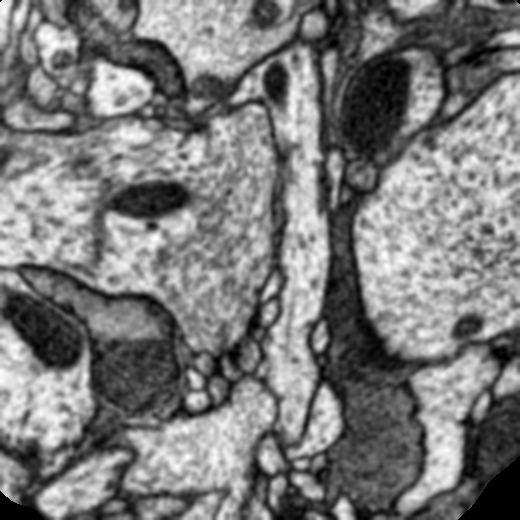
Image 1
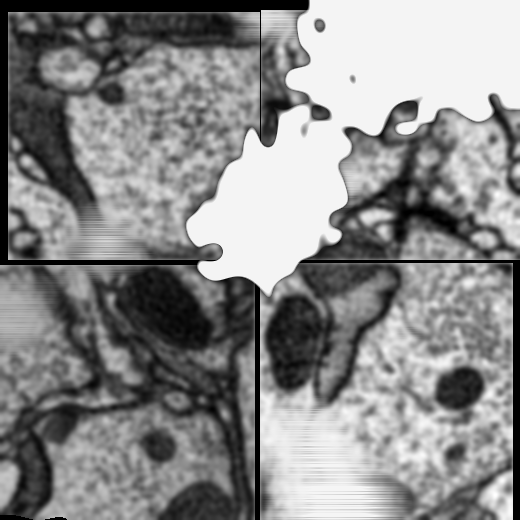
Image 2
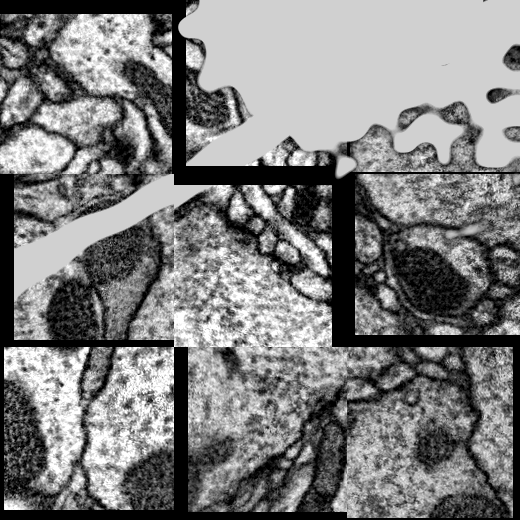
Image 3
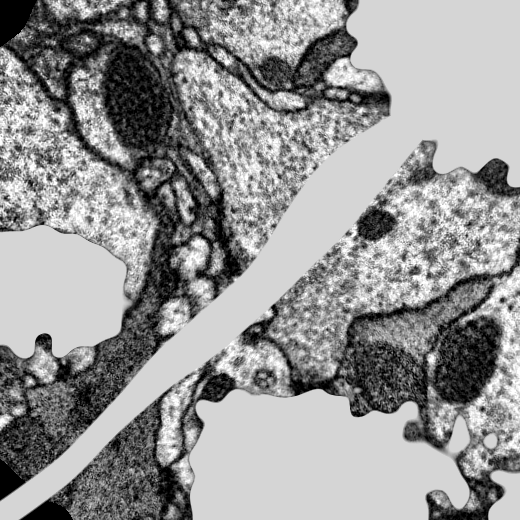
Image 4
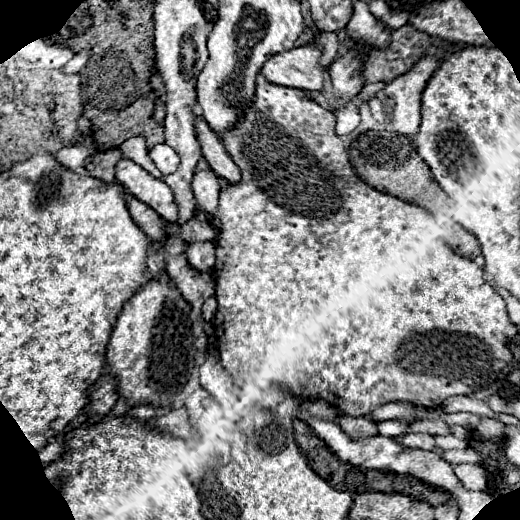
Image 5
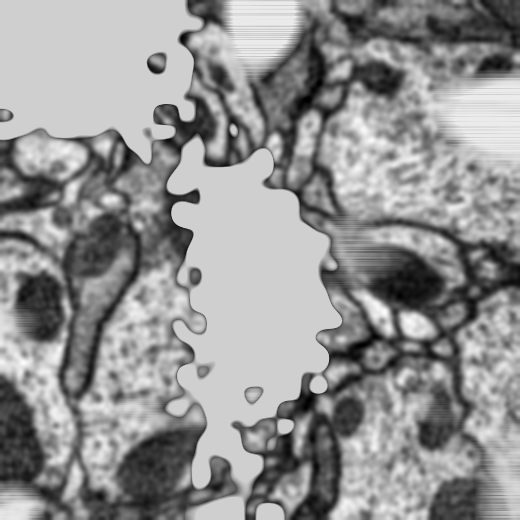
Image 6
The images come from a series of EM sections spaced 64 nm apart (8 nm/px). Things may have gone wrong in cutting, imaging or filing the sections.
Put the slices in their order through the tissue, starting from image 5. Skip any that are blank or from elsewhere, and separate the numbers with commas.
5, 6, 3, 4, 2, 1

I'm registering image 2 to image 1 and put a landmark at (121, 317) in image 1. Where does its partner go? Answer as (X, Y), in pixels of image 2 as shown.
(361, 310)

